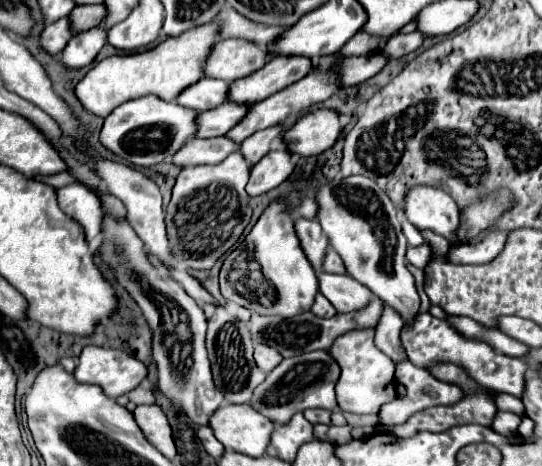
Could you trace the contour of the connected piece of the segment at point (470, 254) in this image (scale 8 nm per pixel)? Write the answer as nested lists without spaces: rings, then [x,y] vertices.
[[[493,230],[483,242],[479,244],[463,244],[451,248],[447,258],[455,264],[487,264],[505,248],[509,232],[507,230]]]

